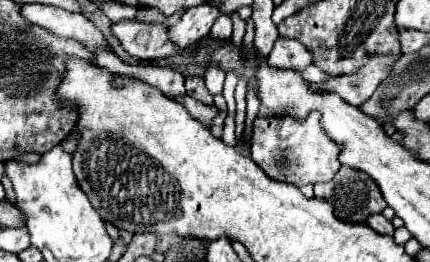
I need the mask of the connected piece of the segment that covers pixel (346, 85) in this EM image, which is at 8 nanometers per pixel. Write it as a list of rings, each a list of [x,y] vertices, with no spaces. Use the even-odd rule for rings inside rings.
[[[372,56],[358,72],[348,76],[336,76],[326,80],[326,84],[310,84],[314,92],[334,92],[342,96],[348,104],[360,106],[366,102],[372,92],[378,88],[378,84],[386,78],[386,72],[390,72],[392,62],[396,56]]]

